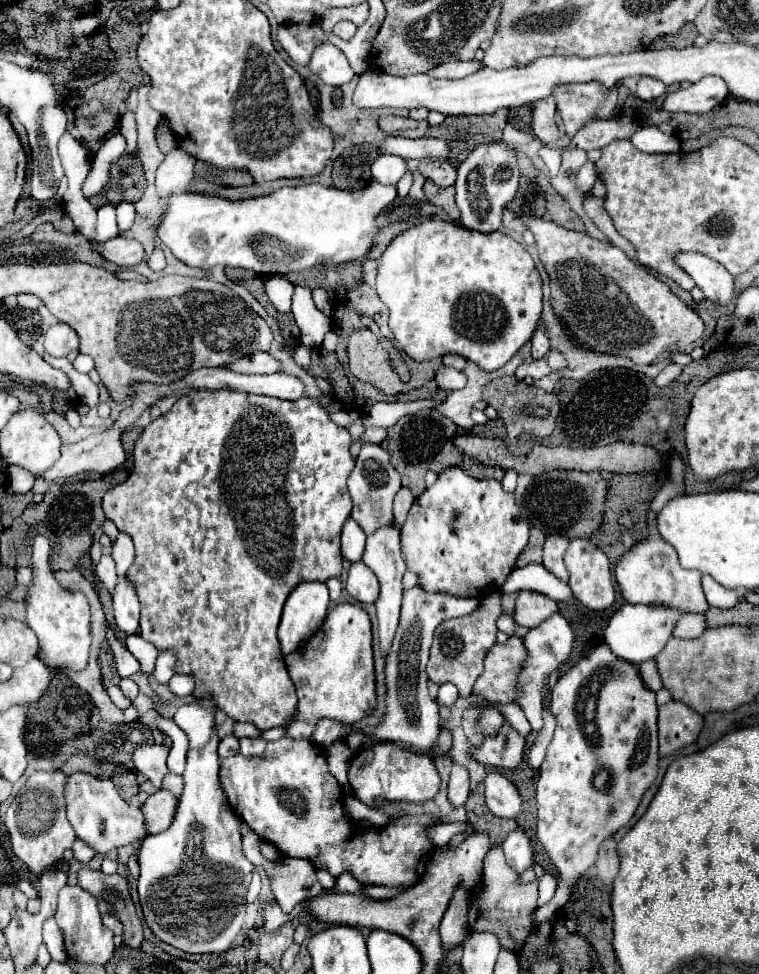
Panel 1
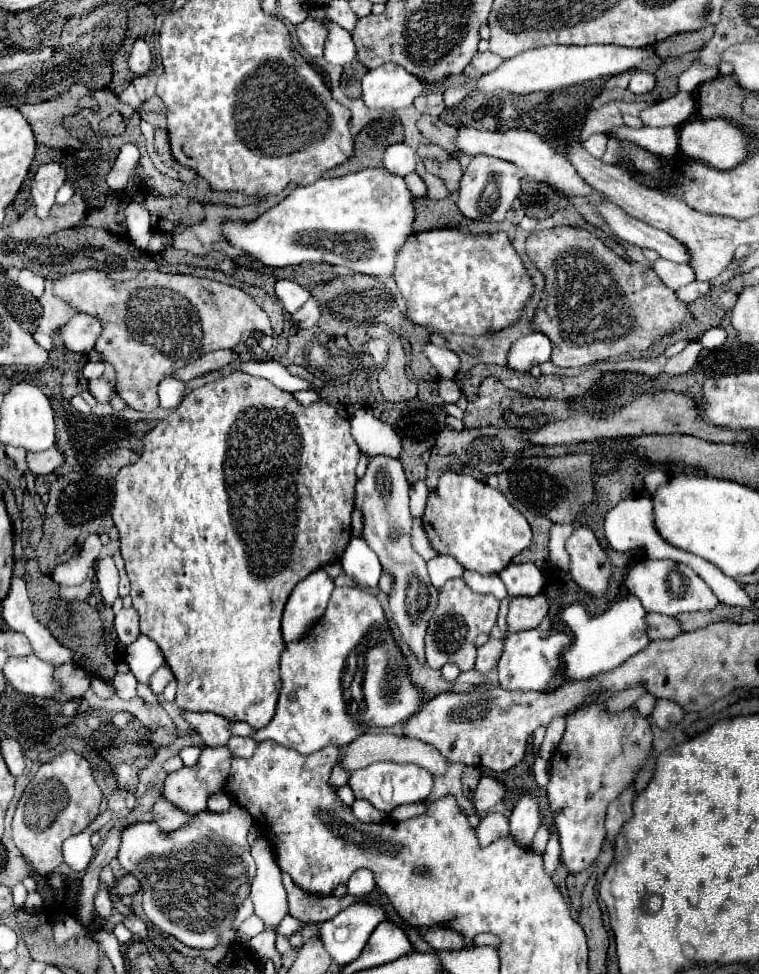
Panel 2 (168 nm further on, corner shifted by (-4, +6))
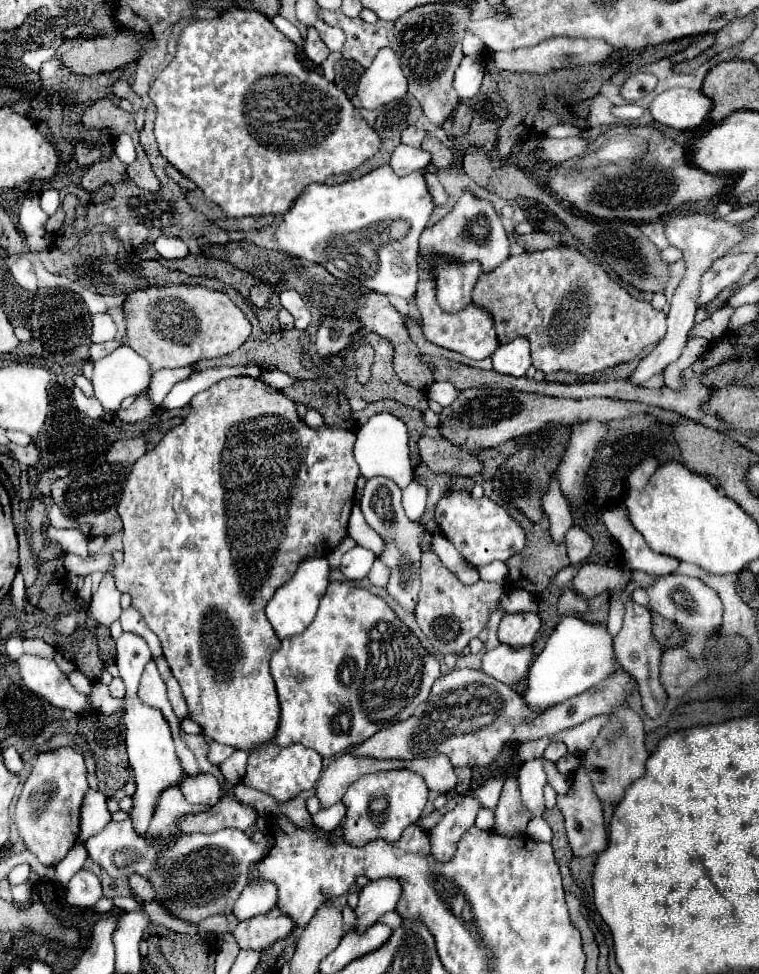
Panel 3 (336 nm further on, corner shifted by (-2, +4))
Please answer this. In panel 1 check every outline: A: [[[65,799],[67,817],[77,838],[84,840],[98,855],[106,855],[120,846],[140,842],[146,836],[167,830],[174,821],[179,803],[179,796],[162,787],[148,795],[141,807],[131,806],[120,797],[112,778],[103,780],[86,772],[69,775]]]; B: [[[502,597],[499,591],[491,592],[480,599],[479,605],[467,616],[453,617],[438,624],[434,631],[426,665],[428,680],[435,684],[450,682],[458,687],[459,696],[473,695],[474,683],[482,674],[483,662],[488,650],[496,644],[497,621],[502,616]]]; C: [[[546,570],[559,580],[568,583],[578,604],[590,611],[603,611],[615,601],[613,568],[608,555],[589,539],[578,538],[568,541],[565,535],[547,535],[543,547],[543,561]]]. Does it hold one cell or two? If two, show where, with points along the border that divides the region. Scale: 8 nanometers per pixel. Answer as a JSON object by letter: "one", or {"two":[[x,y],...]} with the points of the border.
{"A":{"two":[[141,807],[145,826],[149,834]]},"B":"one","C":{"two":[[569,541],[563,555],[564,565],[568,572],[568,582]]}}

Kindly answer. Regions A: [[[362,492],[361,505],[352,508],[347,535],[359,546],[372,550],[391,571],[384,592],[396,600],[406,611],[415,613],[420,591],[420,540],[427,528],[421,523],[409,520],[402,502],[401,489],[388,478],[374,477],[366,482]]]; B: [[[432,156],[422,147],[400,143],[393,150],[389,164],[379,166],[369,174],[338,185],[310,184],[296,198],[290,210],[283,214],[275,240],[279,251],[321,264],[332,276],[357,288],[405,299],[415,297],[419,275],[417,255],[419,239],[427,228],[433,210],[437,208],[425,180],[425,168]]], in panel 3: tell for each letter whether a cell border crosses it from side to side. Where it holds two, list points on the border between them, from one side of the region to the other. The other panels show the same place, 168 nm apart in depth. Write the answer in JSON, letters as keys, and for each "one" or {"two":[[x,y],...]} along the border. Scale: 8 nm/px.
{"A":{"two":[[360,505],[359,508],[364,520],[386,542],[379,556]]},"B":{"two":[[389,164],[393,171],[400,176],[414,170],[424,169]]}}

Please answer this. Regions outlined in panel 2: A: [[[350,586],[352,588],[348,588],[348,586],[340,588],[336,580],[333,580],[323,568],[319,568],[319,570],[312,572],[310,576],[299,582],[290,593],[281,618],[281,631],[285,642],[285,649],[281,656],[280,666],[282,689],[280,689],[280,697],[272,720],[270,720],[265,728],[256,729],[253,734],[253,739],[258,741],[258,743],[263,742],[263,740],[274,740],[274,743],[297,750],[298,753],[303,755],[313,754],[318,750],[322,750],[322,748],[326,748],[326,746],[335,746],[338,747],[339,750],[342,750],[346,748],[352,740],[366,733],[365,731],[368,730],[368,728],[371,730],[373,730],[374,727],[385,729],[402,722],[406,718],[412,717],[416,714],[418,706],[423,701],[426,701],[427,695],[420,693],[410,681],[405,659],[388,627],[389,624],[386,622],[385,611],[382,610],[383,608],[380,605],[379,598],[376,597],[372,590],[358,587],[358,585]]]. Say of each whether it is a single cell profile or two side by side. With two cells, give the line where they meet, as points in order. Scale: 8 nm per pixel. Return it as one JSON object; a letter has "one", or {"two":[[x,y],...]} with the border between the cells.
{"A":{"two":[[336,584],[318,621],[299,639],[285,643]]}}

